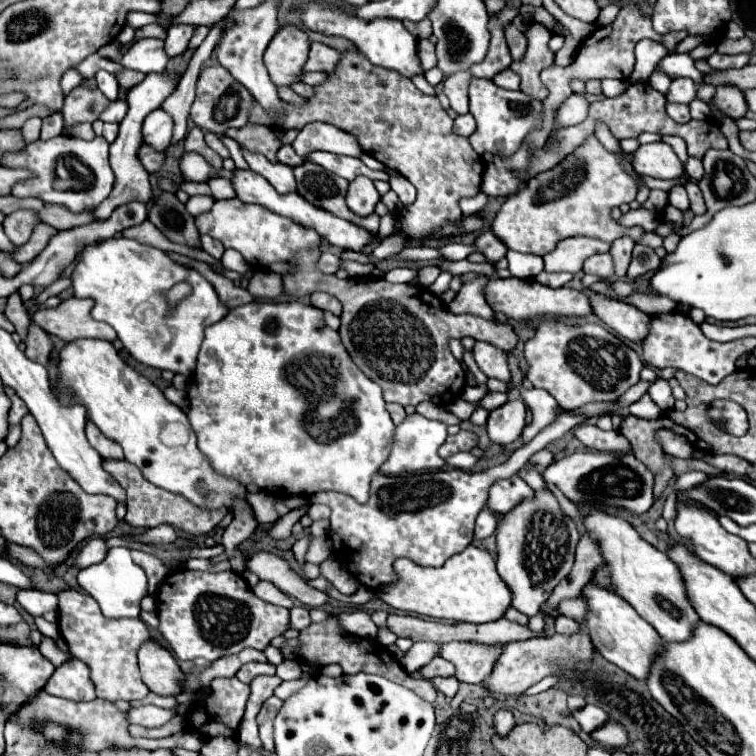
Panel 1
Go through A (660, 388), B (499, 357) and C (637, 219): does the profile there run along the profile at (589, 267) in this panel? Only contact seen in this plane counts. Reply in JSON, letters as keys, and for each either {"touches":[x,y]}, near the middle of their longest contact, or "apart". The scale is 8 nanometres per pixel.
{"A":"apart","B":"apart","C":"apart"}

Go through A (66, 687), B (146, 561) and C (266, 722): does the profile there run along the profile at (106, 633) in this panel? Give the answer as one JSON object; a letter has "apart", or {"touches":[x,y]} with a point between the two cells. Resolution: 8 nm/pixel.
{"A":{"touches":[89,672]},"B":"apart","C":"apart"}

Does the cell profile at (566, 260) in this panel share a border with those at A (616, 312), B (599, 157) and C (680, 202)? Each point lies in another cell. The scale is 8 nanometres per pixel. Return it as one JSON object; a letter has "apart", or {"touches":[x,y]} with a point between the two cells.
{"A":"apart","B":{"touches":[576,236]},"C":"apart"}

